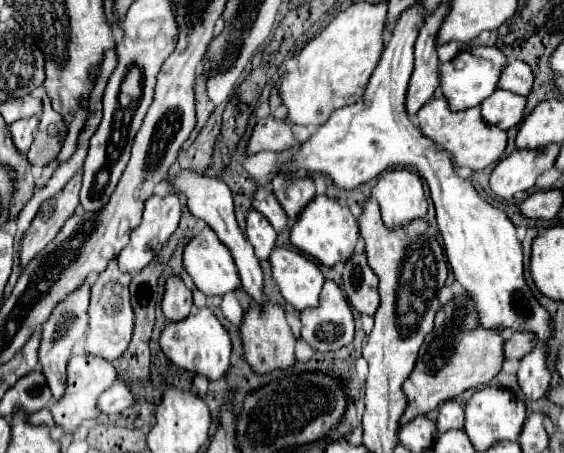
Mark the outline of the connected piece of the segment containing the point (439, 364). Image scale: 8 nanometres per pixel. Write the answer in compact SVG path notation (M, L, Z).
M468 295L454 297L452 303L442 307L434 319L434 331L426 337L420 349L420 359L404 381L404 393L408 397L408 407L400 417L400 427L408 421L430 413L440 403L462 395L468 389L484 387L496 377L504 363L500 331L486 331L476 323L476 311L472 311L472 299Z

